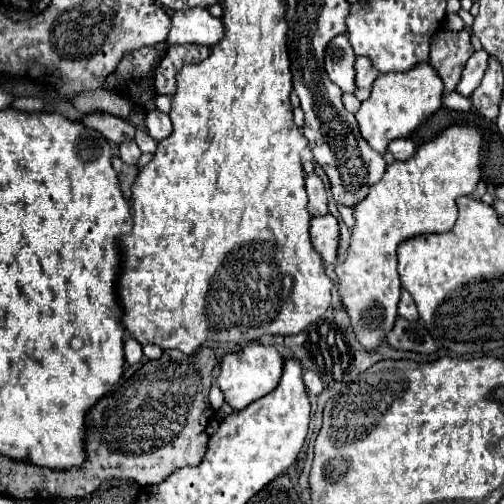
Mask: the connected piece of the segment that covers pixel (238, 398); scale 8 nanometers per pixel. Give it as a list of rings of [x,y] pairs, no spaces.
[[[250,343],[248,347],[240,349],[236,353],[228,353],[222,359],[220,375],[218,375],[216,383],[224,393],[224,401],[234,411],[242,411],[256,399],[260,399],[260,397],[268,395],[272,389],[276,389],[280,375],[282,375],[282,355],[272,345],[264,347],[260,343]]]

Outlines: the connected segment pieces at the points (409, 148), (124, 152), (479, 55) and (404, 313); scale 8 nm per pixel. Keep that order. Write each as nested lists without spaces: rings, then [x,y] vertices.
[[[394,139],[388,143],[388,157],[390,161],[406,161],[410,153],[414,153],[416,143],[412,139]]]
[[[122,143],[122,145],[120,145],[120,159],[122,159],[126,165],[138,165],[140,155],[142,155],[142,151],[138,149],[136,143]]]
[[[476,51],[468,61],[466,61],[466,67],[462,71],[462,79],[456,87],[456,93],[464,95],[464,97],[470,97],[472,91],[480,85],[482,77],[484,77],[484,71],[486,71],[486,61],[488,61],[488,53],[486,51]]]
[[[402,289],[402,299],[398,303],[398,315],[404,317],[404,319],[410,319],[410,321],[418,319],[418,311],[414,307],[414,299],[410,295],[406,295],[406,289]]]

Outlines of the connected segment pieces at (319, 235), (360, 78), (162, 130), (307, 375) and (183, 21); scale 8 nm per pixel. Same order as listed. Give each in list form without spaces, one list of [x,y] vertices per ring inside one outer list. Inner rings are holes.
[[[332,215],[314,217],[310,223],[310,237],[312,237],[314,249],[322,255],[324,263],[336,263],[338,243],[340,243],[338,219]]]
[[[356,57],[356,85],[360,89],[370,89],[374,79],[378,77],[378,71],[374,71],[374,65],[366,57]]]
[[[152,109],[152,111],[148,111],[148,115],[146,115],[146,129],[148,129],[148,133],[150,133],[156,141],[162,141],[162,139],[166,139],[166,137],[170,135],[170,131],[172,131],[172,121],[170,121],[168,113],[162,113],[162,111],[158,111],[158,109]]]
[[[304,371],[304,383],[310,395],[320,395],[324,391],[324,383],[314,371]]]
[[[190,9],[190,11],[176,11],[172,15],[172,29],[168,33],[168,47],[184,45],[184,43],[198,43],[198,45],[216,45],[226,35],[226,27],[222,19],[212,17],[208,11]]]

